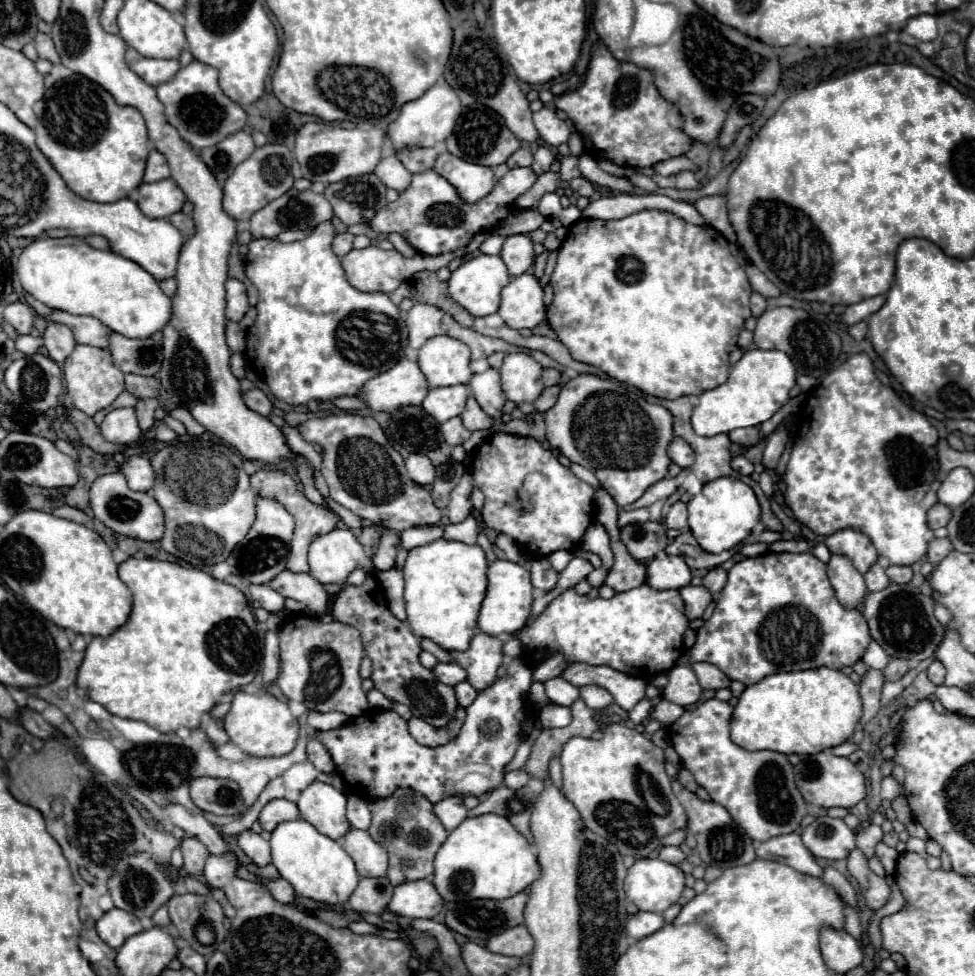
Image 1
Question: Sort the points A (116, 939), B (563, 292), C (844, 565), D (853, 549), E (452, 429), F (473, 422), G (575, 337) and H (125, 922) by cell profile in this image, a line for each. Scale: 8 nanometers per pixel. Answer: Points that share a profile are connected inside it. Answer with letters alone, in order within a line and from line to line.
A H
B G
C
D
E
F

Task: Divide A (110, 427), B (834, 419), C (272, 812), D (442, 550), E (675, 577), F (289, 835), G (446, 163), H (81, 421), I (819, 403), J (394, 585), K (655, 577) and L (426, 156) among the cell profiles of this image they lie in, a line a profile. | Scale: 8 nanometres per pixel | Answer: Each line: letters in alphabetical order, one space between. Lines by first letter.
A
B I
C
D
E K
F
G
H
J
L

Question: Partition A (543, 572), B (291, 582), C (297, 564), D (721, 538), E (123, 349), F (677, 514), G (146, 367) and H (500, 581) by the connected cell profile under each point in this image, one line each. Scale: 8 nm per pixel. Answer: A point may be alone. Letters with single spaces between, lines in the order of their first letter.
A
B
C
D
E G
F
H

